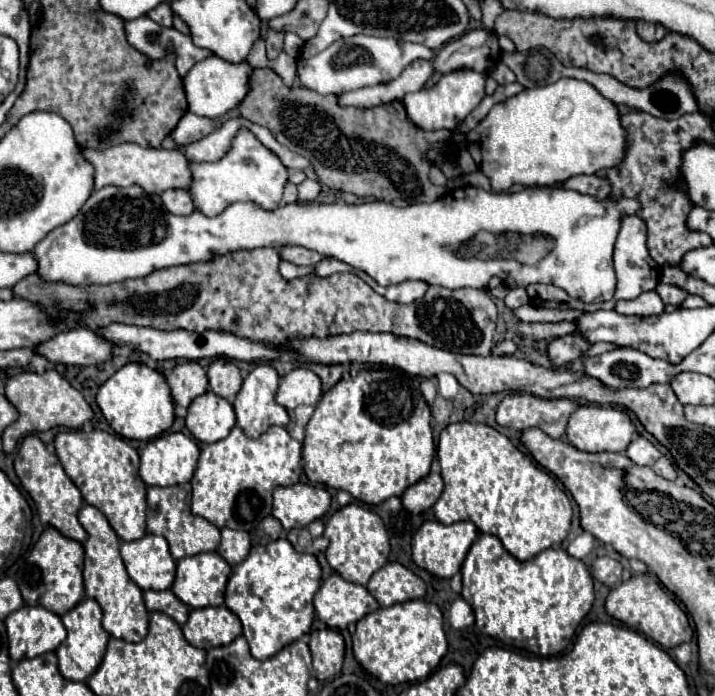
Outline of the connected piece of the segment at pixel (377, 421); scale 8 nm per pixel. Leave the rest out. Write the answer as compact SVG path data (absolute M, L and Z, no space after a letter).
M372 370L372 382L366 382L366 378L340 380L322 396L306 424L302 458L304 474L312 484L346 490L364 504L380 504L392 496L402 496L408 486L430 472L434 458L430 406L420 394L420 380L402 370Z

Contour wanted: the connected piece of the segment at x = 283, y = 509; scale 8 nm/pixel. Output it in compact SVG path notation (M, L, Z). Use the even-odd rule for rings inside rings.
M294 484L274 490L272 516L280 520L284 530L302 528L316 518L322 518L330 508L330 494L324 486Z

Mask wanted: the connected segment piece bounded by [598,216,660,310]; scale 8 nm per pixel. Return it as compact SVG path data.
M624 216L622 226L616 238L616 274L618 274L618 286L612 300L598 304L600 310L612 310L616 300L634 300L646 290L654 290L660 282L660 266L650 258L646 250L646 224L638 216Z

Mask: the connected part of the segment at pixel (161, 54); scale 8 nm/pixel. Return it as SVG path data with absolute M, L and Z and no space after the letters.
M140 16L136 20L124 22L124 30L126 30L128 44L134 46L138 52L142 52L150 60L162 60L170 52L174 52L180 78L184 78L186 72L196 62L210 56L210 52L206 52L204 48L194 46L188 34L182 34L176 28L160 26L148 16Z

